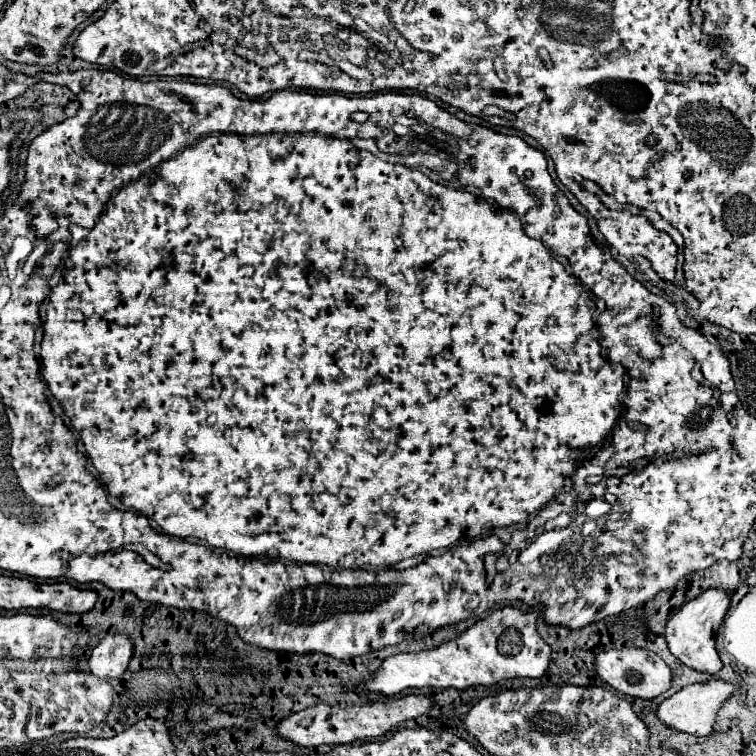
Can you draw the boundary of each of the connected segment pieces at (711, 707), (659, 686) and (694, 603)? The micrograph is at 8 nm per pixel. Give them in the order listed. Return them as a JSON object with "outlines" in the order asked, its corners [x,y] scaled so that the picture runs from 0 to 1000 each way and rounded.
{"outlines":[[[[939,901],[939,903],[918,903],[910,909],[902,909],[897,917],[892,917],[889,922],[878,925],[870,938],[868,938],[868,948],[902,970],[913,970],[921,975],[934,975],[942,970],[942,962],[947,956],[947,943],[952,938],[952,933],[971,917],[971,906],[958,903],[958,901]]],[[[825,856],[817,861],[807,858],[807,861],[791,864],[788,874],[786,874],[786,885],[802,906],[807,906],[810,911],[815,911],[823,919],[833,919],[833,922],[844,922],[844,925],[865,925],[873,917],[878,917],[889,903],[886,882],[862,861],[841,858],[841,856]]],[[[934,779],[929,787],[910,795],[881,827],[881,848],[886,864],[913,885],[939,890],[939,893],[950,890],[955,885],[955,874],[944,856],[947,835],[963,808],[963,800],[966,800],[966,790],[955,779]]]]}

